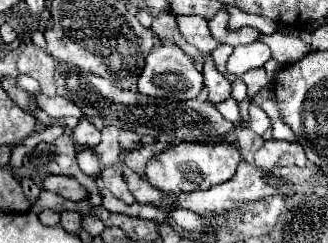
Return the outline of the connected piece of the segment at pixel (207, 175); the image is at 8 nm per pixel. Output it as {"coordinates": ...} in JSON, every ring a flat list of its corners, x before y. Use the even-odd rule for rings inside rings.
{"coordinates":[[181,142,175,146,165,148,161,154,153,156,147,162,145,178,159,188,165,194,181,194,181,192,195,192,195,190,207,190,209,186,215,186,219,182,227,182,233,178,237,164,241,162,239,150,231,144,189,144]]}

